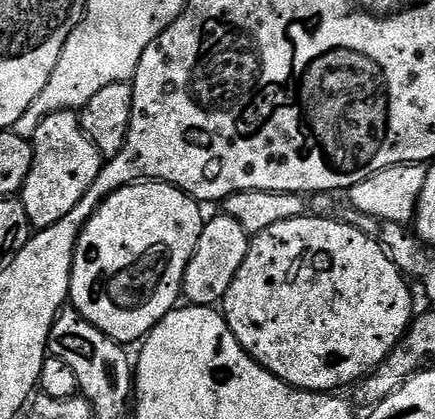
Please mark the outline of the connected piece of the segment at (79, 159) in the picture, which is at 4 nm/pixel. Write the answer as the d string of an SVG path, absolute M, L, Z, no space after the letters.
M56 111L51 113L35 129L33 138L33 164L27 181L19 192L23 209L27 209L29 224L34 230L50 228L67 217L81 198L91 189L95 177L99 177L103 166L103 156L87 137L81 127L77 111Z

